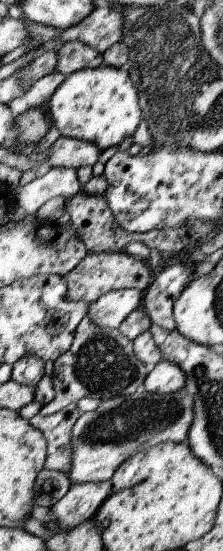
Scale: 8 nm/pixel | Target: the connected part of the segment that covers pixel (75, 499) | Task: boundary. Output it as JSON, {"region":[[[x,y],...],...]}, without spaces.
{"region":[[[110,481],[100,483],[75,483],[69,492],[50,509],[56,520],[44,525],[53,535],[71,530],[81,523],[93,519],[99,507],[112,493]]]}

